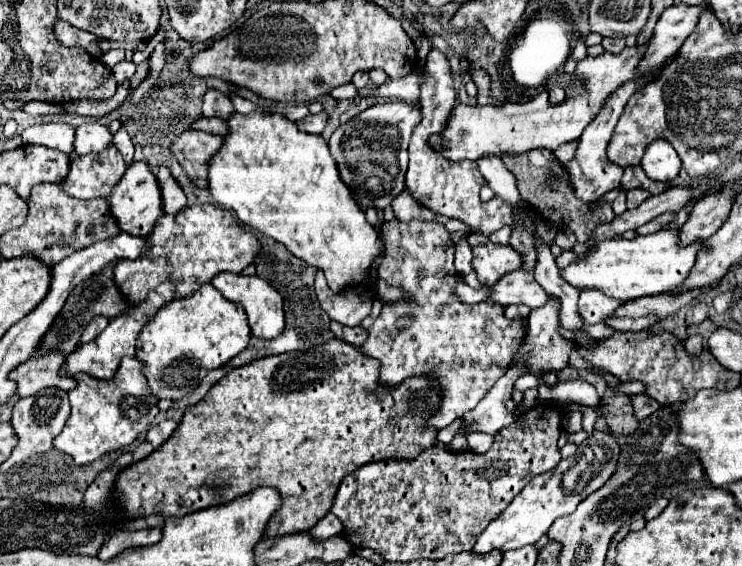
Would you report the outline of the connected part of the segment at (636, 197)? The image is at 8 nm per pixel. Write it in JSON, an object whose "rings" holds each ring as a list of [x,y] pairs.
{"rings":[[[629,189],[627,191],[627,209],[635,209],[637,205],[641,205],[651,193],[647,189]]]}

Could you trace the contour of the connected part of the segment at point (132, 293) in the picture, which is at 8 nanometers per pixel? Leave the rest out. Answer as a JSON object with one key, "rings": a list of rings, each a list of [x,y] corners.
{"rings":[[[191,205],[183,207],[175,215],[163,213],[155,223],[153,233],[147,237],[147,243],[151,247],[147,253],[135,261],[117,261],[113,267],[115,285],[119,287],[121,295],[135,305],[141,303],[163,279],[175,283],[175,299],[187,297],[201,285],[209,283],[217,273],[241,273],[261,251],[257,237],[237,225],[231,211],[215,205]]]}

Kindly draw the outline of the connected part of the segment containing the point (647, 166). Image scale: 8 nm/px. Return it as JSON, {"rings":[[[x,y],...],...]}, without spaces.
{"rings":[[[657,139],[647,145],[641,159],[641,169],[653,181],[673,181],[681,169],[681,159],[665,139]]]}

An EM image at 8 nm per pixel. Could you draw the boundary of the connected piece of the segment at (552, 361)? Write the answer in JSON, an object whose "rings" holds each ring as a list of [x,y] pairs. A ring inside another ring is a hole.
{"rings":[[[559,299],[549,301],[549,305],[543,305],[541,309],[533,309],[529,315],[529,331],[527,331],[527,339],[521,345],[521,349],[511,357],[511,363],[519,363],[525,361],[525,367],[531,375],[543,375],[543,373],[559,373],[563,367],[569,365],[569,353],[573,351],[573,343],[565,341],[559,333],[557,333],[557,325],[559,325]]]}

